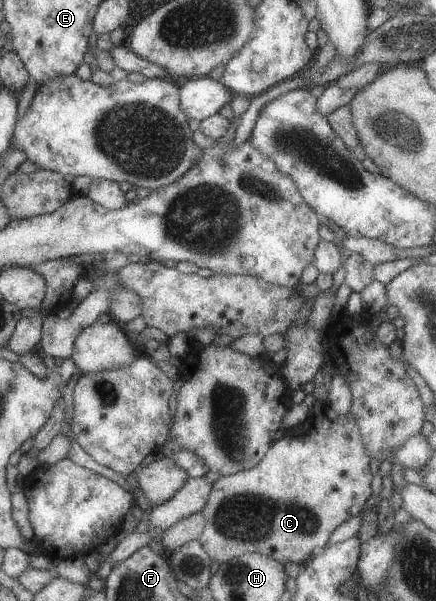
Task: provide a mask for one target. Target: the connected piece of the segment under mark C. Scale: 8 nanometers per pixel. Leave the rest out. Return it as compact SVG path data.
M327 400L315 401L304 422L291 428L280 440L273 441L256 467L221 476L213 483L207 504L200 511L206 525L197 540L211 559L219 564L242 554L258 552L283 564L304 565L313 557L312 551L316 547L327 545L338 526L366 507L366 501L373 495L371 481L374 467L356 427L354 413L341 416L334 413Z

